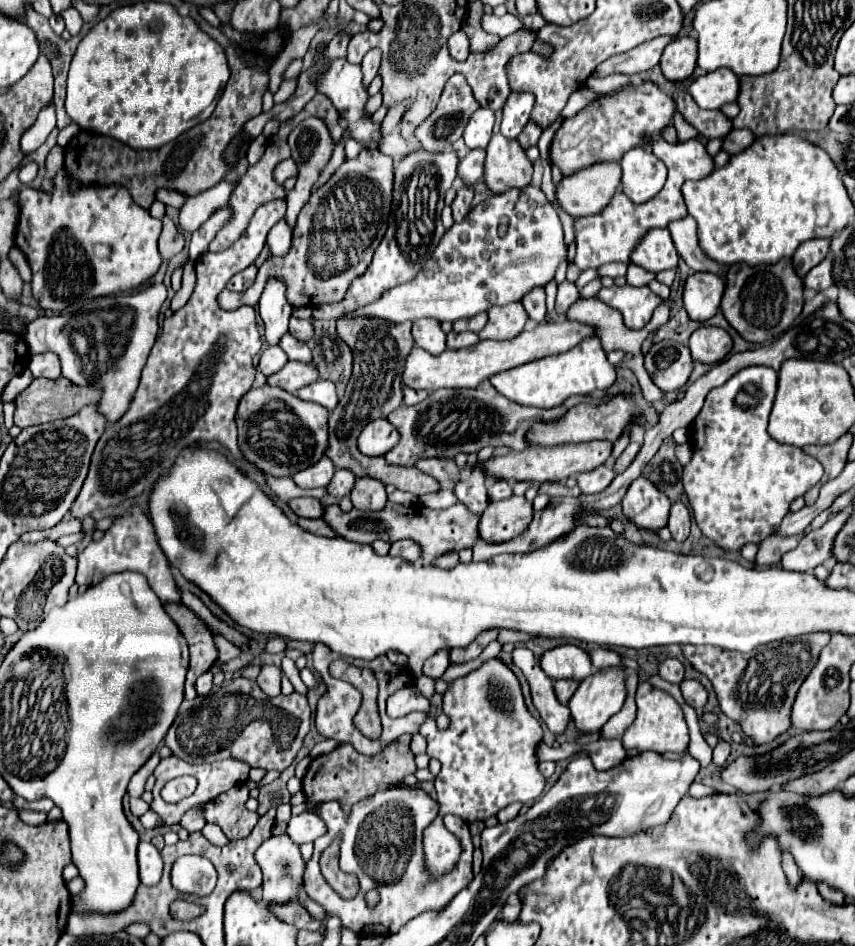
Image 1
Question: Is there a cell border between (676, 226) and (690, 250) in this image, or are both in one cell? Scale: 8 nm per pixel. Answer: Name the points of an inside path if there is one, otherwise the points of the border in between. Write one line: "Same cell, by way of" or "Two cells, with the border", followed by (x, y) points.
Same cell, by way of (681, 239)

